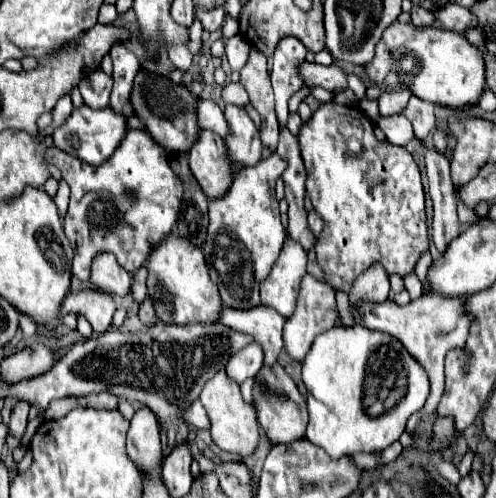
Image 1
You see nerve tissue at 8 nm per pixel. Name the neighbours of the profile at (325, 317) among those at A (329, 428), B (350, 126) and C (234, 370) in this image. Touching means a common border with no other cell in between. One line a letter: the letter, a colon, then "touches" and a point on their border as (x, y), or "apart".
A: touches (315, 338)
B: touches (327, 284)
C: apart

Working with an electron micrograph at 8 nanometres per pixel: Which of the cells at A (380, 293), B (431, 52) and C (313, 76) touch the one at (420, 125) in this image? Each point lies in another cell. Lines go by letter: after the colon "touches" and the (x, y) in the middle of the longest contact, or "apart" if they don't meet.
A: apart
B: touches (423, 99)
C: apart

